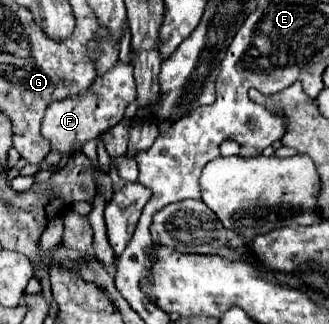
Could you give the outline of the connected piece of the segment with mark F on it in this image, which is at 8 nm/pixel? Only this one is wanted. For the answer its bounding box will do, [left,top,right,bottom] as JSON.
[42,48,136,152]

